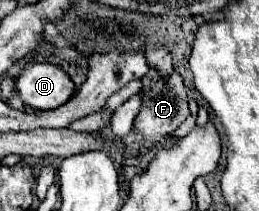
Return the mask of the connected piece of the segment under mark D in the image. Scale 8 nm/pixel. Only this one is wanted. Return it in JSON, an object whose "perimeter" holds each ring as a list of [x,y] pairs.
{"perimeter":[[[28,64],[16,80],[16,90],[26,106],[52,110],[68,102],[76,92],[76,86],[60,66]]]}

